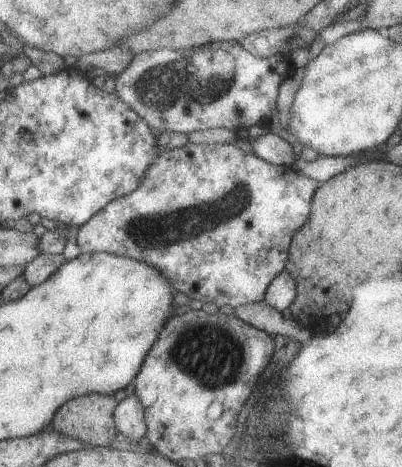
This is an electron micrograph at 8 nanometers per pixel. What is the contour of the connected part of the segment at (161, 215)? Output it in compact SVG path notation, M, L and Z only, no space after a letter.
M190 142L181 148L163 150L138 191L114 200L82 225L78 248L84 254L116 253L146 261L158 267L178 291L203 303L240 308L266 302L270 285L288 269L294 237L310 219L316 194L323 185L295 166L274 165L235 144Z

